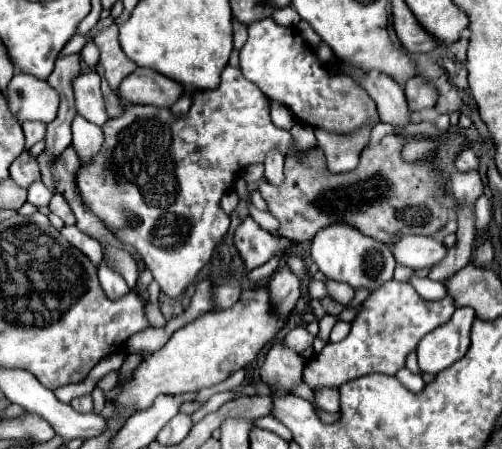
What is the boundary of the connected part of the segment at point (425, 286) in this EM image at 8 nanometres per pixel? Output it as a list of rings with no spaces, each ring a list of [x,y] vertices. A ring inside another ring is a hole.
[[[411,277],[409,283],[415,287],[415,291],[427,299],[427,301],[439,301],[447,295],[447,291],[443,289],[443,285],[439,285],[439,281],[431,281],[431,279],[421,279],[421,277]]]

